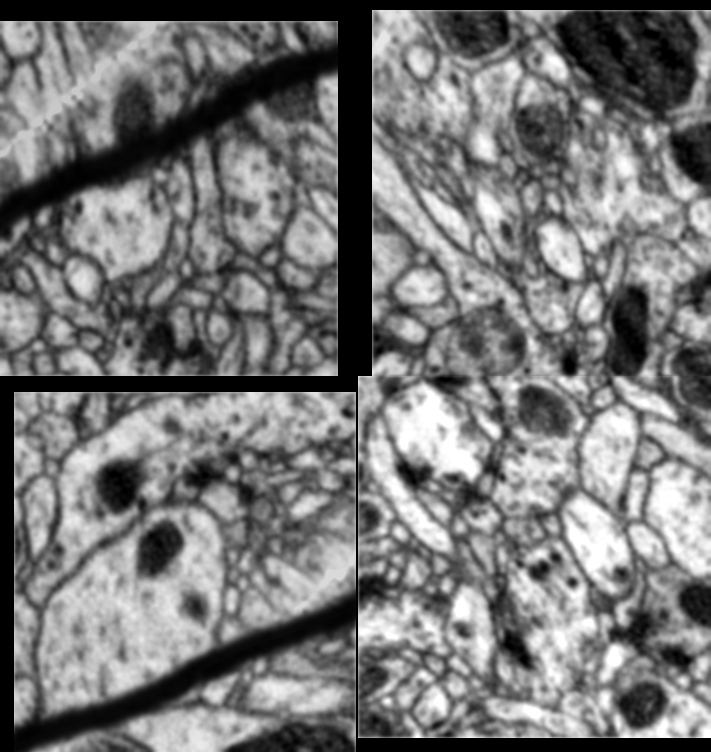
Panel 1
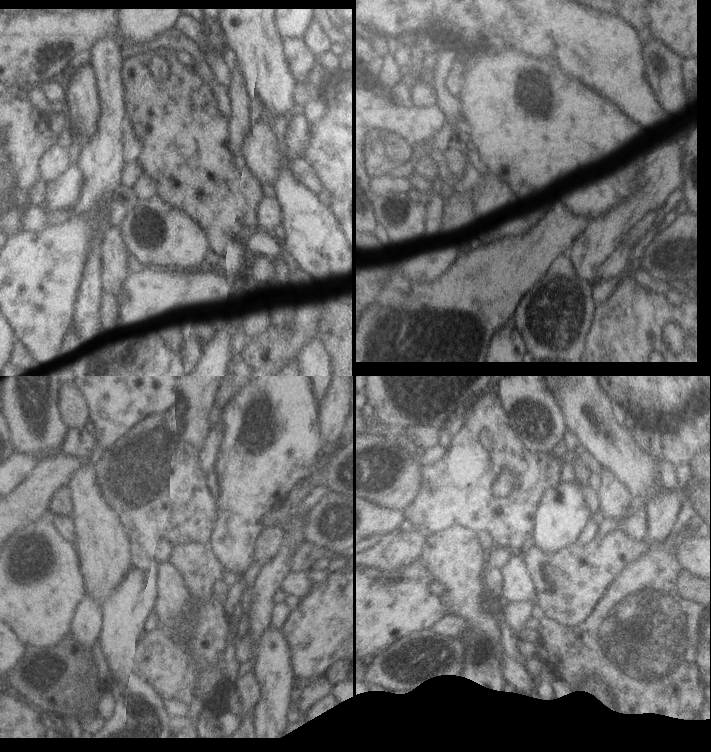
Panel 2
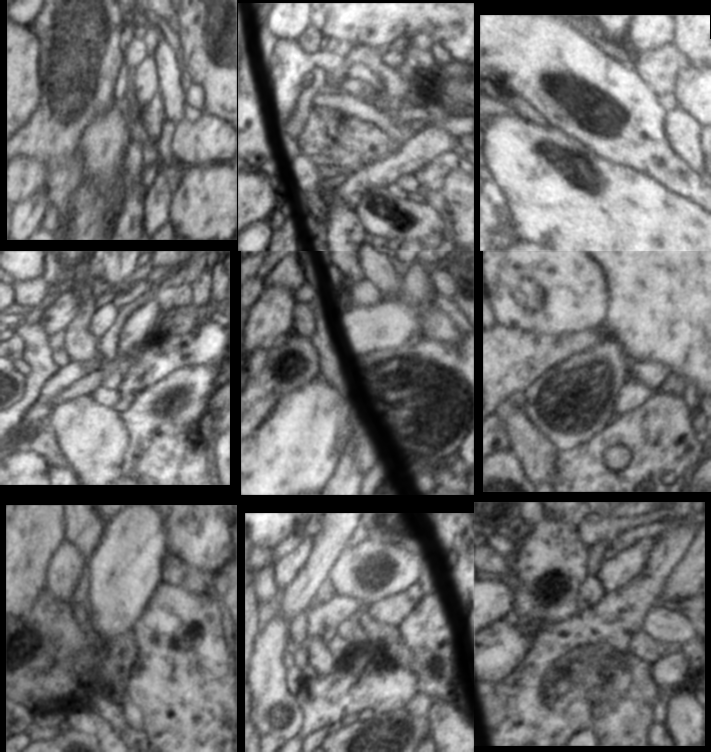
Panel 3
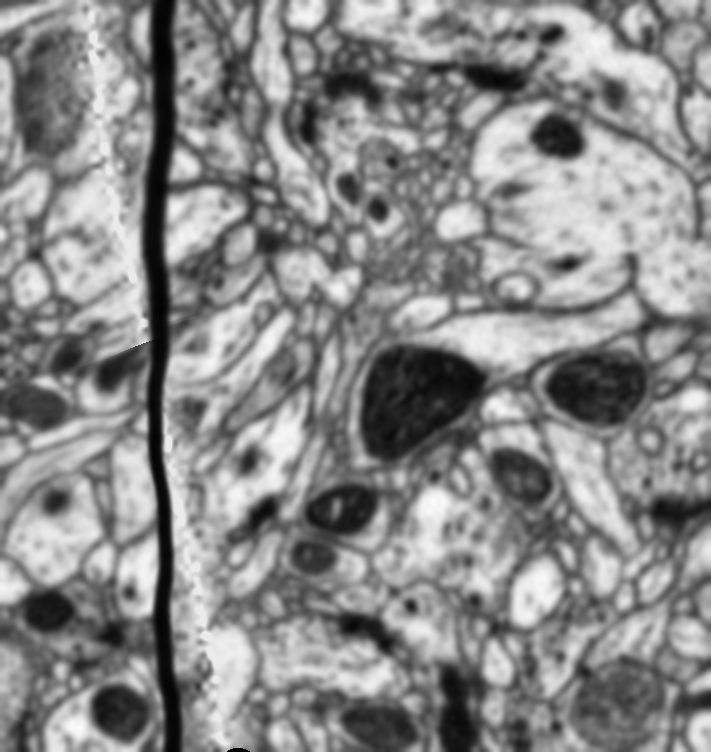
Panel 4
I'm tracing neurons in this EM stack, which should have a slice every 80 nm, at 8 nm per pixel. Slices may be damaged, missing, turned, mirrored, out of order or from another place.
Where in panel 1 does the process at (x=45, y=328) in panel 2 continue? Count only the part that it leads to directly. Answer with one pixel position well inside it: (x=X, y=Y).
(x=255, y=187)

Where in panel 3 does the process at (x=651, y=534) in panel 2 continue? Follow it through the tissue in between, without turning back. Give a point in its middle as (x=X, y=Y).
(x=616, y=572)

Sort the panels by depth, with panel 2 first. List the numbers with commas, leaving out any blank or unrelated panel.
2, 4, 1, 3

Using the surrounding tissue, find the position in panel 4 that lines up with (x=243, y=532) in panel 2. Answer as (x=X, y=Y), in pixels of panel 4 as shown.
(x=215, y=541)

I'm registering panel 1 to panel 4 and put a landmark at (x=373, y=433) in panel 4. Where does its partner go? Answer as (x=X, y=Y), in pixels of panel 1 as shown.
(x=680, y=84)

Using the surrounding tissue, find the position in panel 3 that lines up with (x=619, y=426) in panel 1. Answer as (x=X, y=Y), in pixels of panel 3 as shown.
(x=78, y=421)

